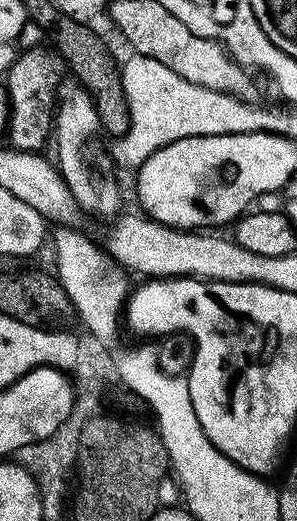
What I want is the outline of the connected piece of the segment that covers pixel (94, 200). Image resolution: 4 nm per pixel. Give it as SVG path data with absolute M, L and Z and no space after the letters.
M81 88L75 91L57 109L54 121L53 139L56 140L56 156L54 155L60 176L67 184L67 188L85 213L108 218L115 217L122 209L122 196L115 182L108 176L97 179L86 158L86 144L90 136L100 128L100 119L94 110L93 100L87 91Z

